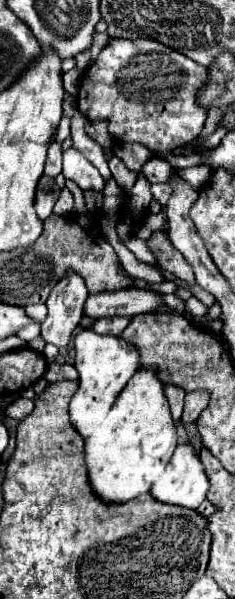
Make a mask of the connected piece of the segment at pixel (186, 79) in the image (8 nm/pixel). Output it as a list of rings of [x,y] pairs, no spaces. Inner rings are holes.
[[[110,39],[96,61],[86,69],[82,77],[82,95],[78,91],[78,109],[86,119],[106,119],[110,123],[110,135],[116,141],[132,141],[148,147],[150,151],[172,151],[186,143],[192,143],[208,117],[204,105],[198,103],[198,91],[208,83],[210,73],[206,67],[194,63],[186,55],[154,41],[154,39]]]

